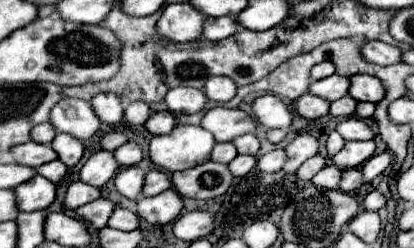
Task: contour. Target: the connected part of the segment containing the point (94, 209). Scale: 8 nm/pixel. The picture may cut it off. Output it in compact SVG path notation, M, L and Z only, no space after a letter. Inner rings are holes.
M97 198L95 202L89 202L89 204L81 206L81 208L77 208L75 214L81 220L91 222L95 228L105 228L107 220L109 220L109 216L113 212L113 208L115 208L115 204L109 202L107 198Z

